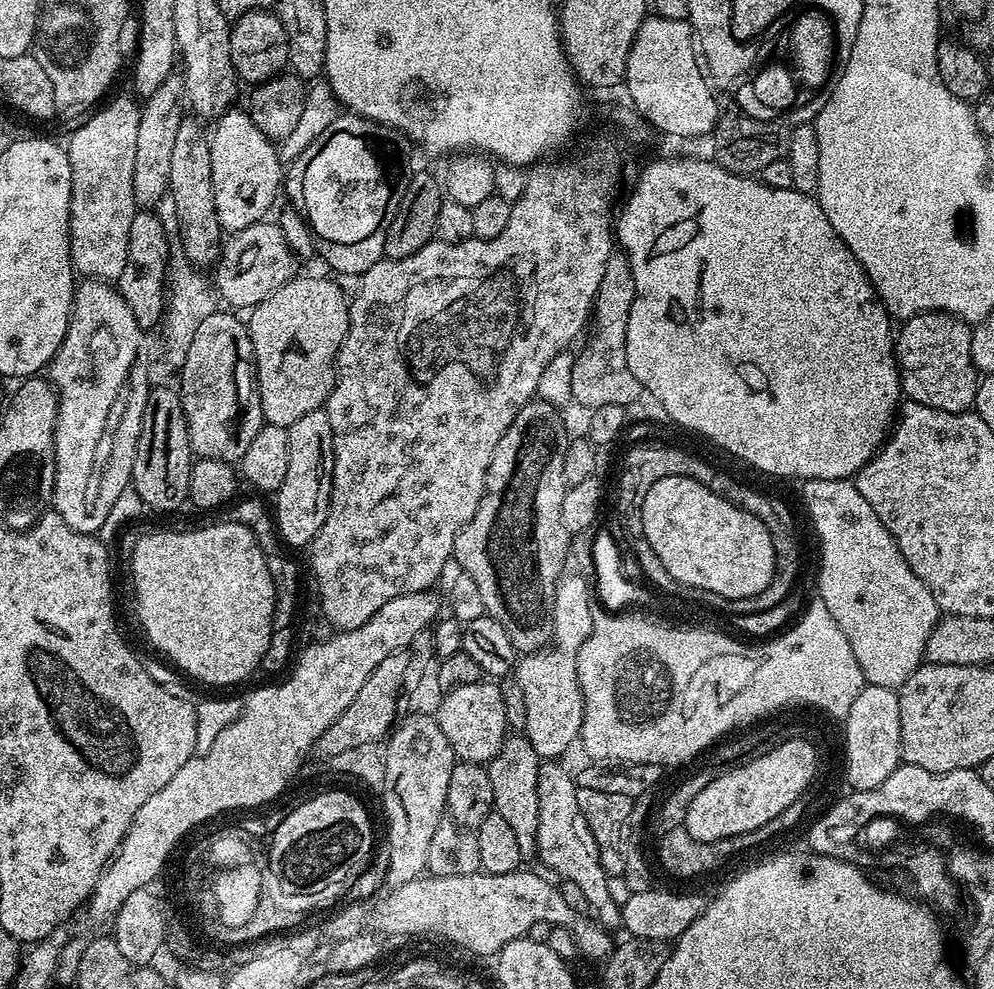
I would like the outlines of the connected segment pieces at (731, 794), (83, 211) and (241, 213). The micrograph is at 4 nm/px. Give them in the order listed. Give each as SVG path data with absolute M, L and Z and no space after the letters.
M815 743L783 744L780 752L761 751L761 756L753 755L713 775L710 786L706 786L706 790L702 790L702 794L690 802L683 828L693 839L703 843L730 839L734 835L757 830L781 814L790 794L795 794L799 788L807 789L808 784L816 780L812 772L812 754L816 750L818 748Z
M128 96L110 100L103 105L105 108L101 112L93 111L93 116L66 143L72 170L72 221L68 229L72 232L70 250L73 269L84 278L116 282L129 271L130 228L138 211L134 198L134 154L138 150L141 105L135 104Z
M229 110L219 117L216 129L210 132L210 174L214 186L214 206L218 222L225 233L235 234L261 223L276 200L276 191L282 188L282 165L277 145L258 130L247 111Z

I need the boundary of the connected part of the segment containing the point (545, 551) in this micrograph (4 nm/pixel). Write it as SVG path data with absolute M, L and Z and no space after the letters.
M533 398L529 400L526 406L522 406L522 410L514 418L512 425L506 430L506 434L502 434L502 442L498 442L498 450L494 450L494 458L490 458L490 470L484 479L482 502L478 506L474 518L470 518L468 525L456 535L456 541L452 547L455 563L460 563L459 567L462 571L470 574L470 578L474 578L478 591L482 594L485 613L494 617L498 622L502 622L506 634L510 634L512 645L515 646L517 653L520 654L539 652L540 649L549 647L550 641L553 639L553 637L551 638L552 623L554 623L552 611L554 610L556 587L562 573L565 571L564 563L568 560L570 533L566 530L566 526L562 526L562 498L566 491L566 483L563 476L563 456L566 454L568 448L570 433L568 434L567 430L564 429L564 420L560 417L560 414L562 412L559 407L554 404L548 404L539 398Z

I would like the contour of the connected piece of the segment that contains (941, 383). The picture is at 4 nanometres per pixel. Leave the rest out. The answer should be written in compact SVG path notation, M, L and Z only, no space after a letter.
M920 312L903 321L894 340L901 393L908 400L917 400L919 404L938 410L969 411L976 403L978 383L978 373L970 354L971 341L972 328L951 312Z

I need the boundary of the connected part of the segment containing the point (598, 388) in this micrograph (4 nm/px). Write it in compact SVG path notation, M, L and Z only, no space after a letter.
M613 251L606 262L606 274L602 274L602 286L598 286L596 302L591 319L596 320L596 329L584 348L584 353L577 355L573 362L571 391L573 401L581 404L585 410L598 406L631 406L642 389L638 378L634 378L626 362L626 330L630 322L630 306L636 297L634 274L623 251Z

